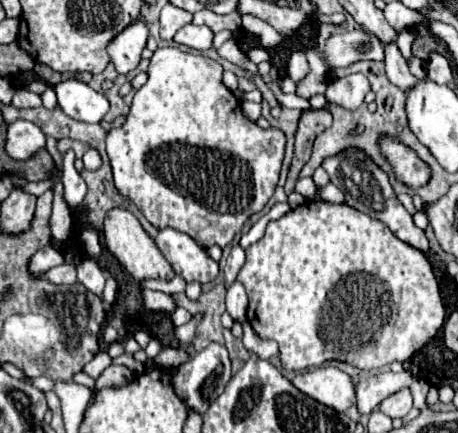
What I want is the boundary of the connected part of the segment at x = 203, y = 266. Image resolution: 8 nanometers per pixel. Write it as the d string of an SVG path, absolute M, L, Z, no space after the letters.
M164 227L158 229L154 243L168 259L174 273L184 277L186 283L210 283L218 277L218 263L190 235L172 227Z

